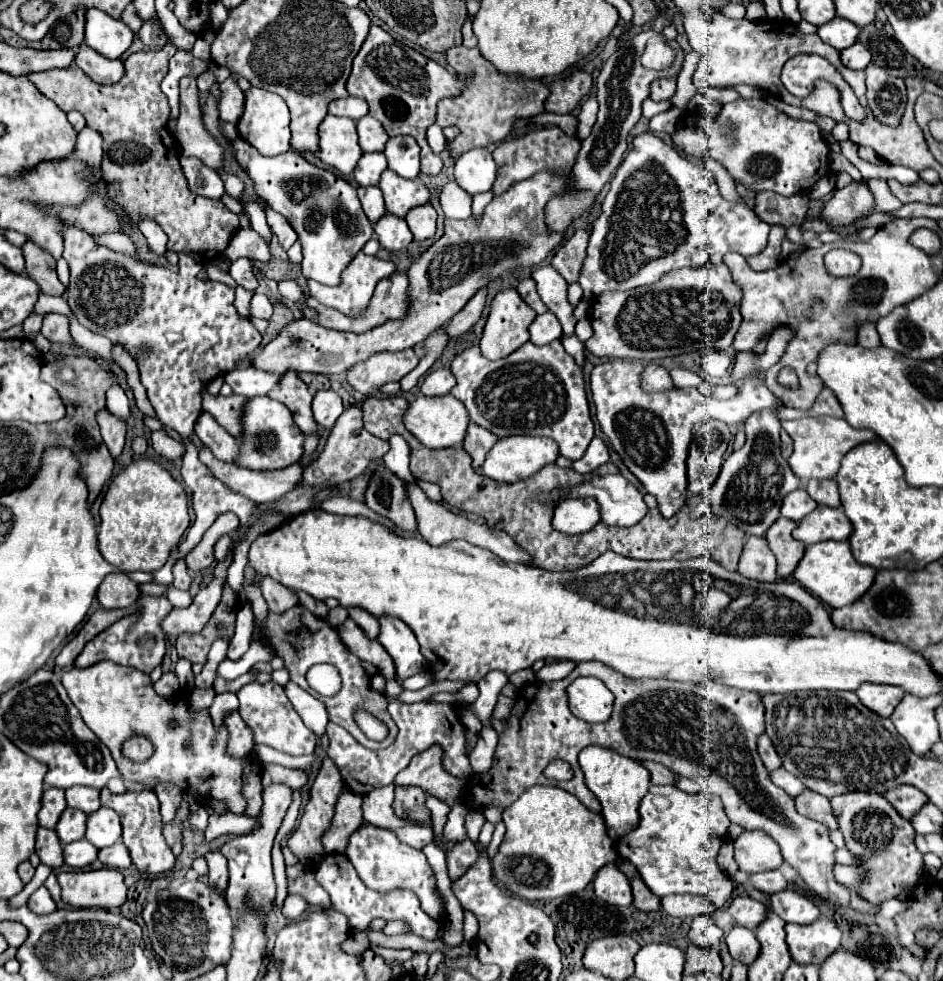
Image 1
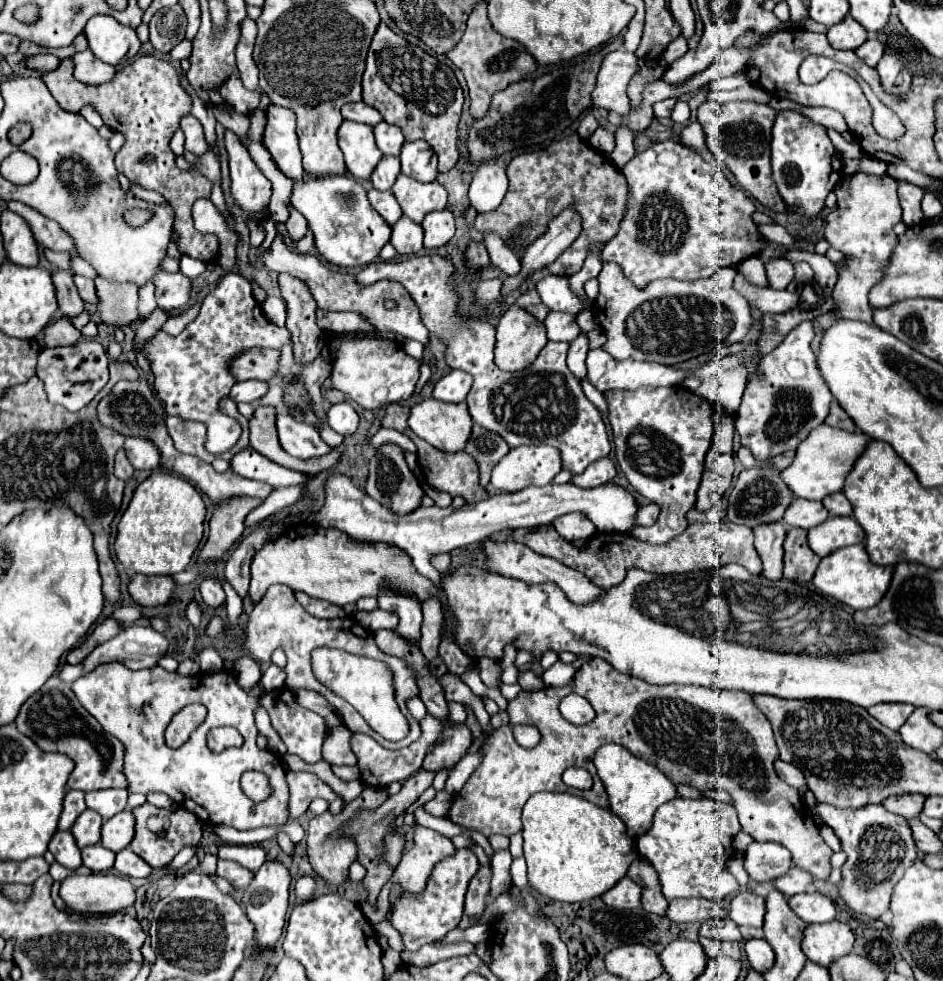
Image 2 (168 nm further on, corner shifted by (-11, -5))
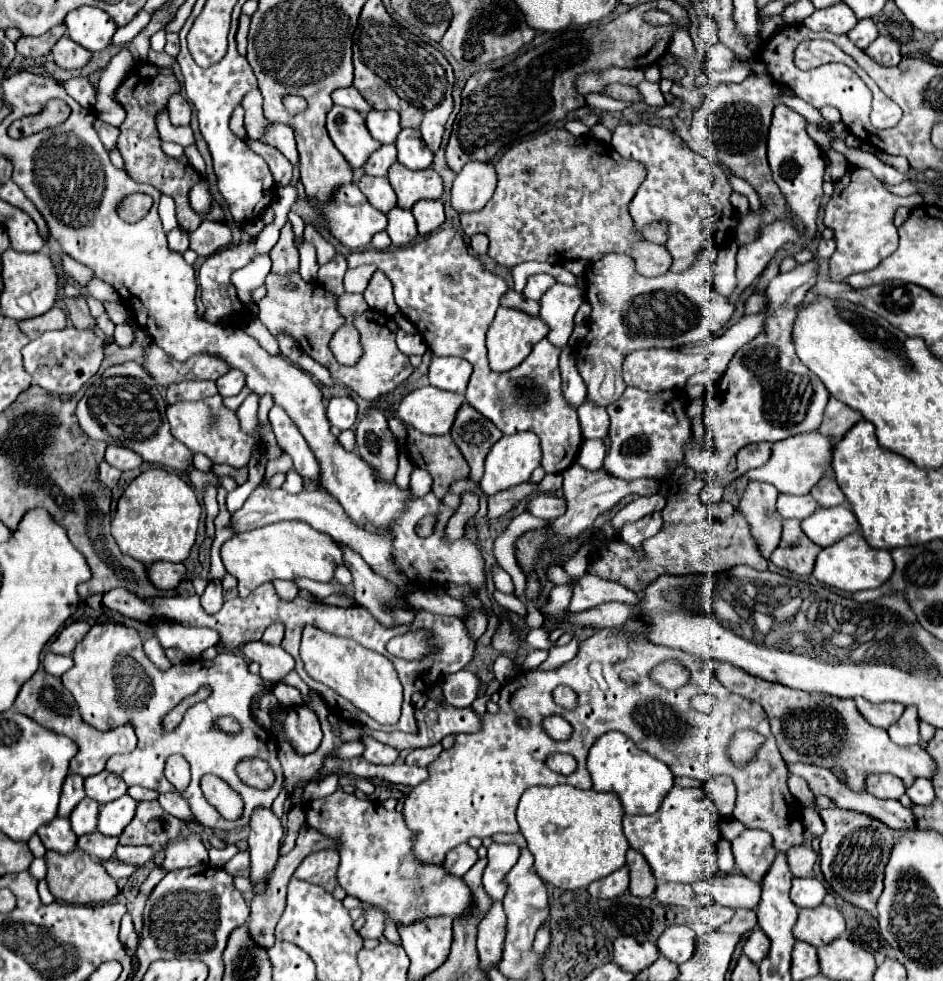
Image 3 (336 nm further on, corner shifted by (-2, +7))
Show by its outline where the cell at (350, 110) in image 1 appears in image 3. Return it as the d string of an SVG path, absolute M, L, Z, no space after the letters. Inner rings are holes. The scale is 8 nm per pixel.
M354 86L334 90L334 92L332 92L332 100L334 100L334 104L338 104L338 106L348 106L348 108L358 110L362 116L366 116L366 114L372 110L372 106L362 98L362 94L360 94Z

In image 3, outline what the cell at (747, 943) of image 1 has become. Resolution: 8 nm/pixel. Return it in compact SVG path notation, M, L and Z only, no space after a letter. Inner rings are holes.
M756 928L756 930L750 934L750 938L746 940L746 944L744 944L744 954L746 954L754 964L760 964L762 958L768 954L768 950L770 950L770 940L768 940L768 936L766 936L760 928Z

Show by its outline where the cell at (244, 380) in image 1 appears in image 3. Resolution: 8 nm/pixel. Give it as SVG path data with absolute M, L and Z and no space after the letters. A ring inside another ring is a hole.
M228 370L224 376L216 380L216 386L220 396L236 396L246 386L246 380L238 370Z

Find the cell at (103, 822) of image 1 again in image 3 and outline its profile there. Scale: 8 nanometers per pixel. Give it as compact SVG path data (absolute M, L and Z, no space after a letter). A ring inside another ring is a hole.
M128 794L108 802L100 808L100 816L98 816L98 830L104 836L120 836L122 830L130 824L130 820L134 818L134 810L136 810L136 800L130 798Z

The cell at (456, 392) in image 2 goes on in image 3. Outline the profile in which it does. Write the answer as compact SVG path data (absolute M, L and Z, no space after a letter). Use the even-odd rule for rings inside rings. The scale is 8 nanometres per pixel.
M434 356L430 364L428 380L436 388L464 394L470 374L472 374L472 366L468 360L458 356Z

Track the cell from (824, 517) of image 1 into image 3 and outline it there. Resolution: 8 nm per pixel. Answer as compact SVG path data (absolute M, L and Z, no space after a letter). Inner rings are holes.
M846 506L818 508L808 520L802 520L802 530L814 544L824 548L856 532L858 520L854 512Z

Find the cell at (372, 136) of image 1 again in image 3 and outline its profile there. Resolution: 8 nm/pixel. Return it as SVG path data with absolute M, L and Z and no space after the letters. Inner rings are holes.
M372 110L366 116L366 124L368 124L370 134L382 144L392 144L396 140L398 132L402 130L400 116L396 110L384 110L384 112Z

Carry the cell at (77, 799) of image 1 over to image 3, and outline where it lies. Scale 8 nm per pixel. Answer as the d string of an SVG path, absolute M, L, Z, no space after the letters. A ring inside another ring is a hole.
M108 770L88 776L84 784L86 784L86 794L92 800L96 800L98 804L108 804L108 802L124 796L128 790L124 780L120 780L120 776L108 772Z

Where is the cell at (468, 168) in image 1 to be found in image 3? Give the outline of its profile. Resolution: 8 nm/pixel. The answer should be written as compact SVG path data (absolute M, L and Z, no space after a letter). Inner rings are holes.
M468 162L452 184L452 208L458 214L476 212L486 206L496 188L496 172L492 164Z

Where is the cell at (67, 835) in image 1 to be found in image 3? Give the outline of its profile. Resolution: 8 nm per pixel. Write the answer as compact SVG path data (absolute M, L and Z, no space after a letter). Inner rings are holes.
M84 798L72 812L70 816L70 822L72 822L72 828L78 836L82 834L88 834L92 830L96 830L96 824L98 824L98 810L100 810L100 804L92 798Z

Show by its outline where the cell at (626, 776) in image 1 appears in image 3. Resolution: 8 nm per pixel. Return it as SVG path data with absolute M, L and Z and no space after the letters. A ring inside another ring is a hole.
M608 732L596 740L588 756L588 772L596 792L616 792L626 814L652 814L660 808L664 796L674 786L670 768L648 752L640 750L630 738L620 732Z

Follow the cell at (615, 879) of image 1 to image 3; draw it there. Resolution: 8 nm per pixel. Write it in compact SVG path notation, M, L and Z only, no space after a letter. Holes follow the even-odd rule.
M626 866L588 886L588 892L594 898L618 898L626 890L628 890L628 868Z

